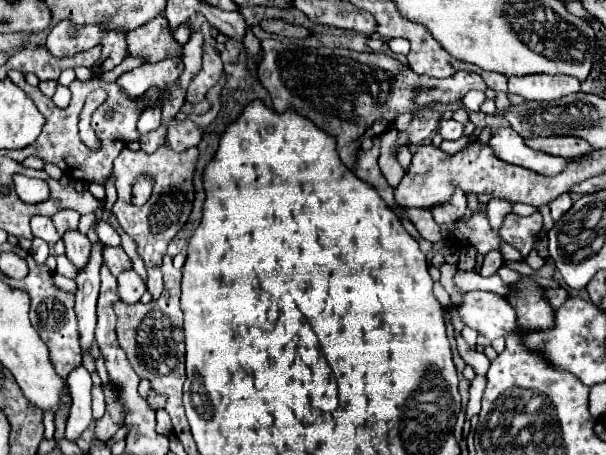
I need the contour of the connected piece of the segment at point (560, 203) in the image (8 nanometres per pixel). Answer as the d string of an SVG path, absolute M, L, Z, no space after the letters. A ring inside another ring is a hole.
M563 193L561 197L557 197L555 201L551 201L549 203L549 207L551 207L551 217L557 221L561 215L565 215L567 213L567 209L573 205L573 201L571 201L571 195L569 193Z

